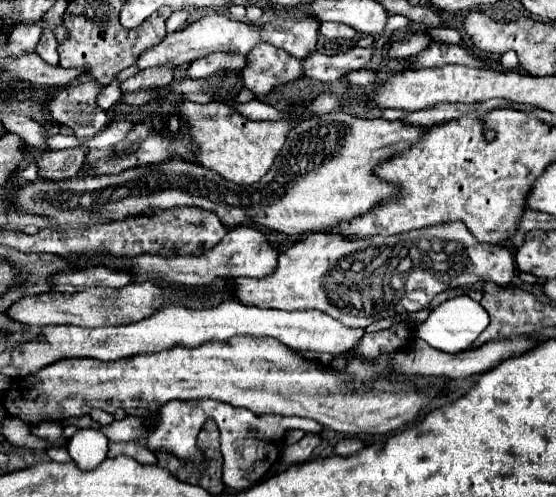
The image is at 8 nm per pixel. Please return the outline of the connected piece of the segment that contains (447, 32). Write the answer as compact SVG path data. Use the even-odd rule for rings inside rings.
M429 28L427 32L429 35L432 35L435 42L450 43L454 45L459 45L461 43L460 33L453 28Z

